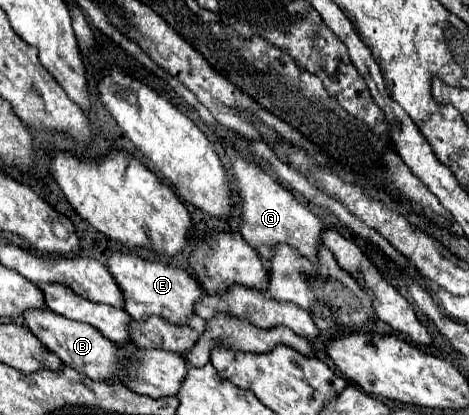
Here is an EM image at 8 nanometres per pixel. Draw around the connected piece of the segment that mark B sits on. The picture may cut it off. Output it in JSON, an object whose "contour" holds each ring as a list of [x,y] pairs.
{"contour":[[[36,308],[36,310],[26,310],[22,314],[24,326],[44,342],[44,346],[54,352],[66,366],[72,366],[78,372],[84,372],[92,380],[108,380],[112,384],[122,384],[118,378],[122,374],[122,364],[120,364],[120,350],[116,350],[116,344],[112,344],[108,338],[104,338],[94,326],[88,326],[84,322],[68,320],[48,308]]]}

